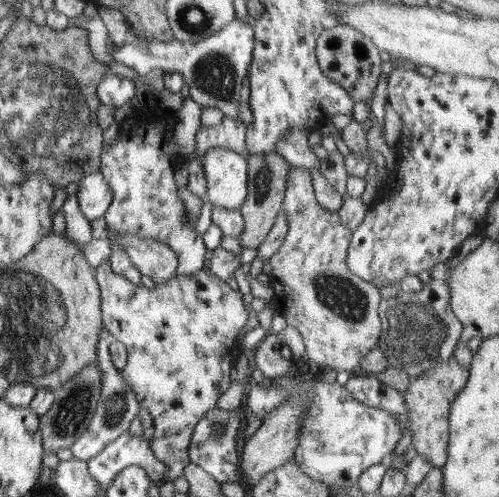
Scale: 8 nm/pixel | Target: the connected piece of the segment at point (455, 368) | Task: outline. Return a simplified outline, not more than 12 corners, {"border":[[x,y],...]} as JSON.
{"border":[[454,356],[412,379],[404,400],[418,455],[447,461],[449,412],[470,370]]}

